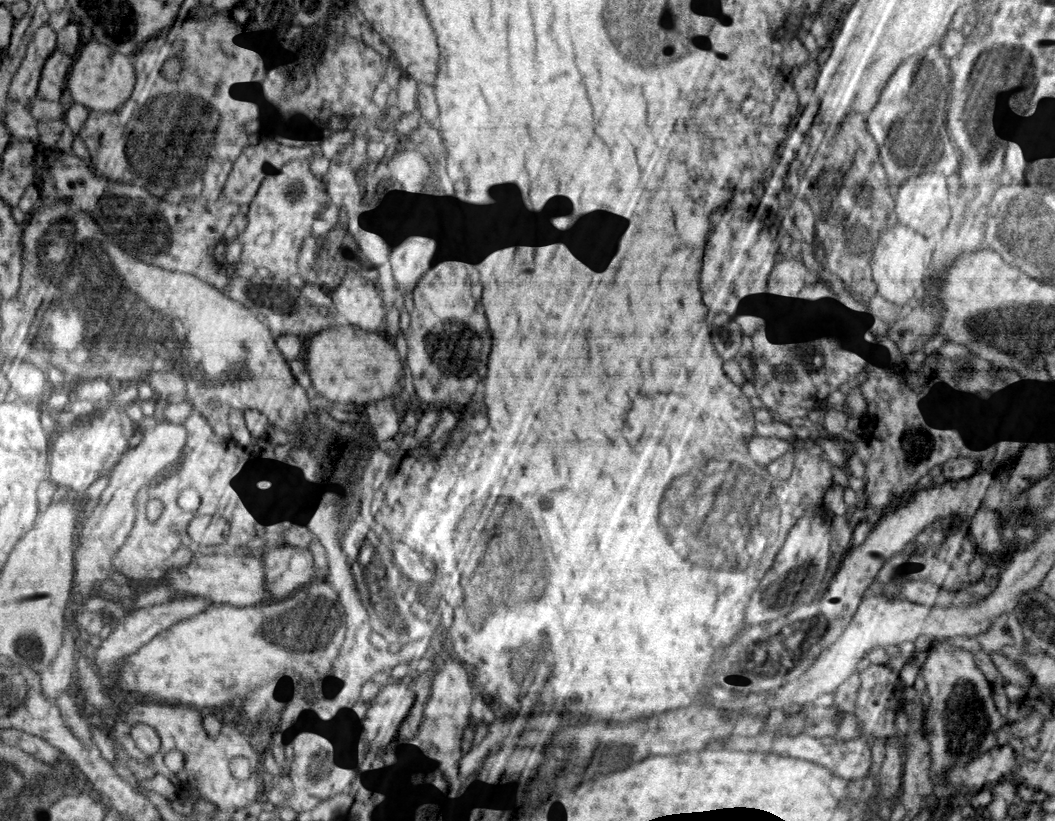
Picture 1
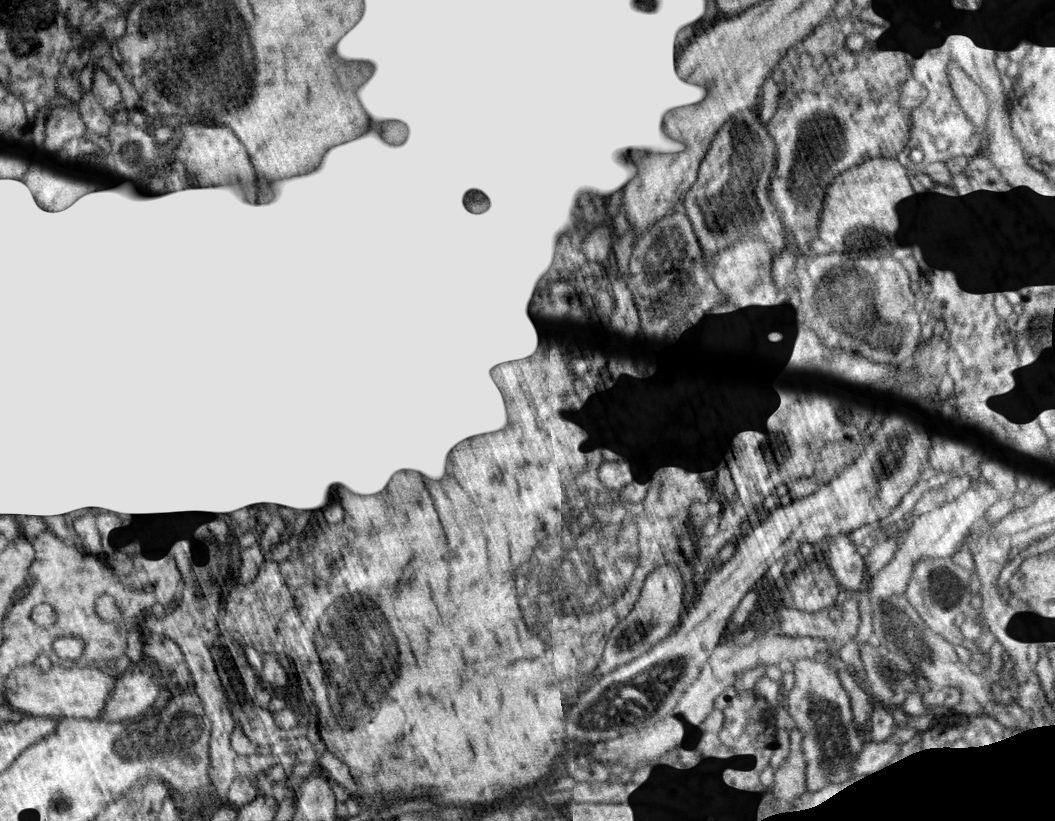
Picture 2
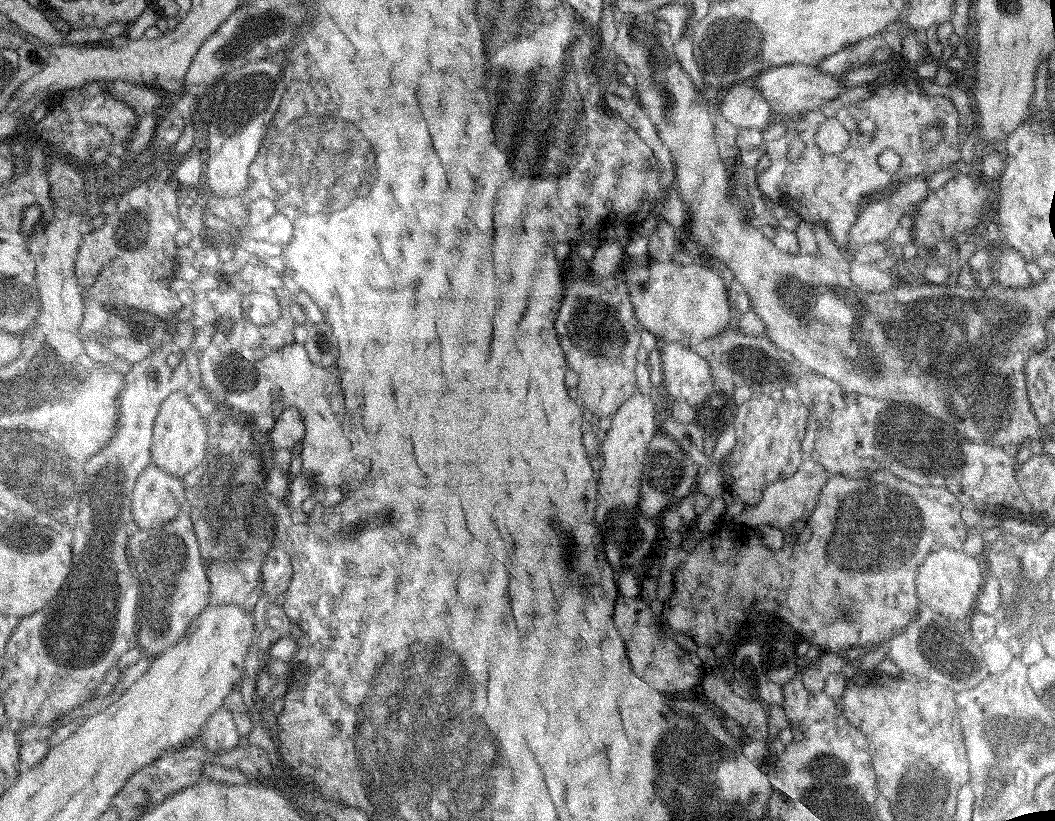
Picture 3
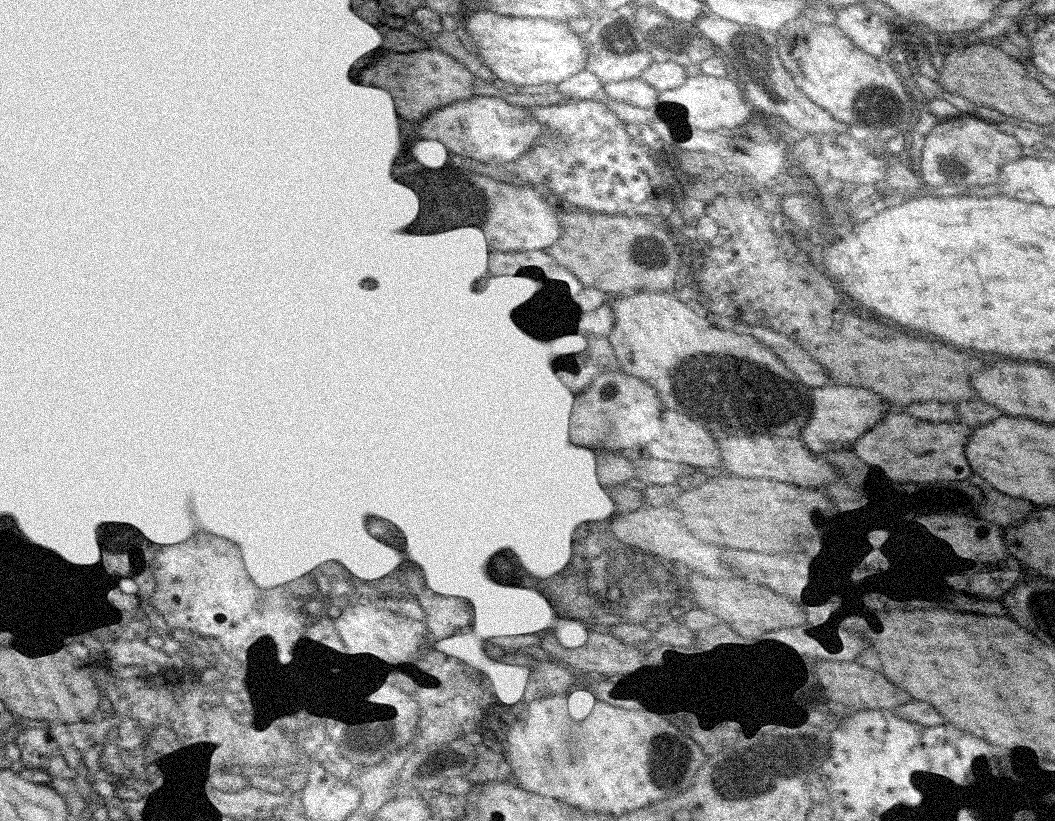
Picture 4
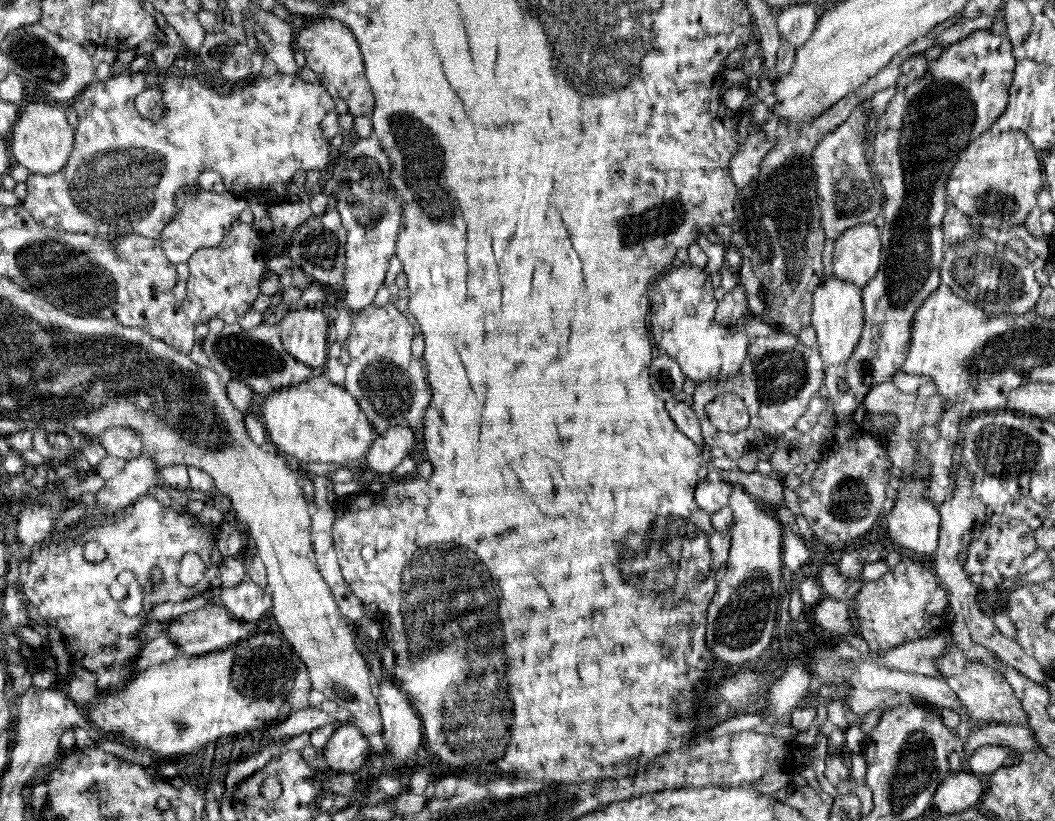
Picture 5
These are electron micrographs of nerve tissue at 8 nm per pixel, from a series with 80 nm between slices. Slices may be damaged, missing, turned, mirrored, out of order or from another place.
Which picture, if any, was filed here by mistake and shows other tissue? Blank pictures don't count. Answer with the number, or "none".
4

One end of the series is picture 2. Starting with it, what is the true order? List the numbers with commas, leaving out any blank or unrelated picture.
2, 1, 3, 5

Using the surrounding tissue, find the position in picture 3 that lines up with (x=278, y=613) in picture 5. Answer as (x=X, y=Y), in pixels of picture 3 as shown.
(x=709, y=107)

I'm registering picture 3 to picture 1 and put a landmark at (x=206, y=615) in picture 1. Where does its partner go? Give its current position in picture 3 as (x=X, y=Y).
(x=832, y=51)

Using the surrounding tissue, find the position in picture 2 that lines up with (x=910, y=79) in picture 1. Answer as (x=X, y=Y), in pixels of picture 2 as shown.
(x=727, y=148)

